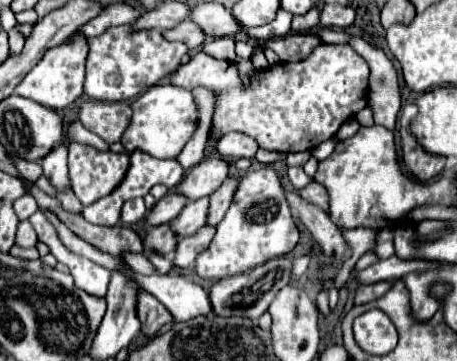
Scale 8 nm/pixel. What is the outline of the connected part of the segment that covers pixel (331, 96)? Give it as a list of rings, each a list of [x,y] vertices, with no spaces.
[[[319,44],[305,60],[279,62],[255,72],[249,86],[243,86],[235,62],[217,60],[197,52],[187,64],[171,74],[171,84],[193,90],[203,86],[215,94],[215,112],[209,136],[215,142],[227,132],[251,136],[259,148],[275,152],[313,150],[333,138],[341,124],[355,118],[367,106],[367,62],[347,44]]]

